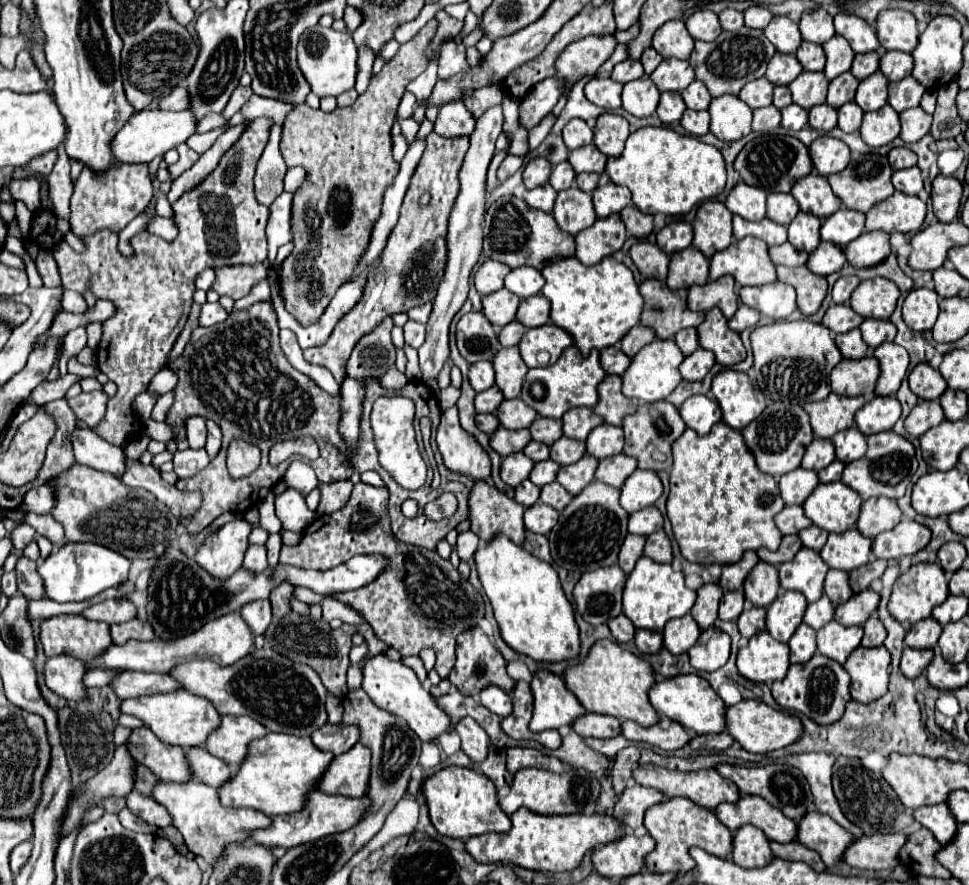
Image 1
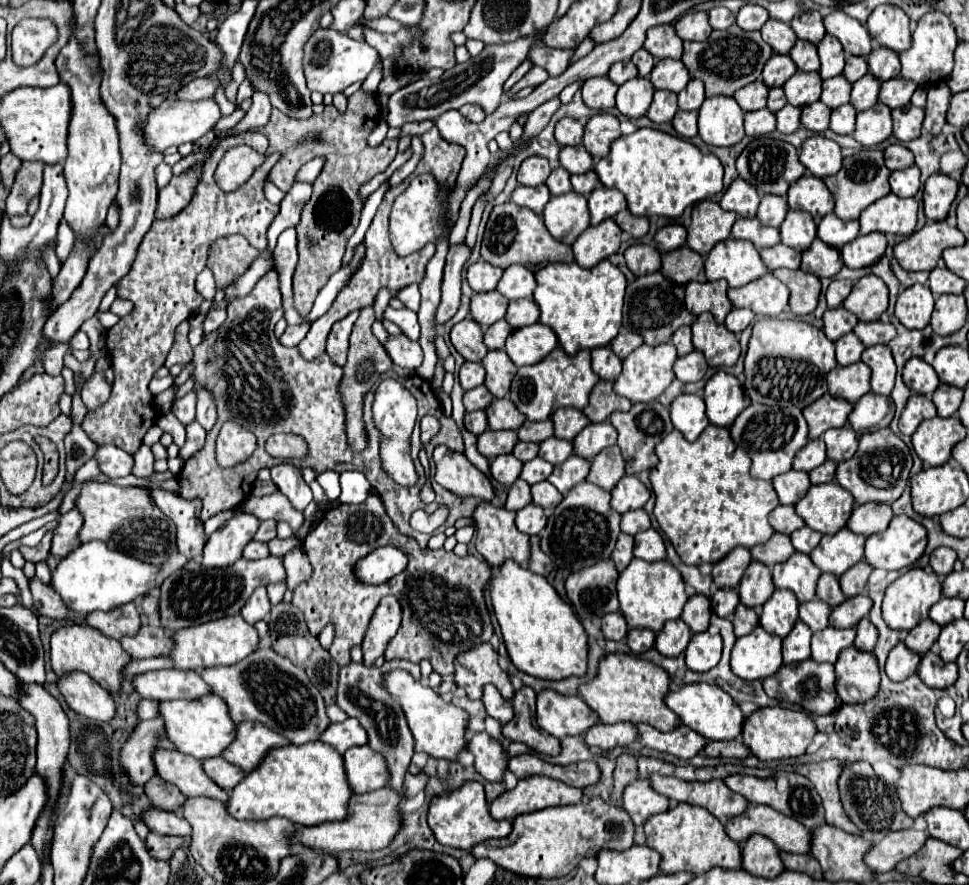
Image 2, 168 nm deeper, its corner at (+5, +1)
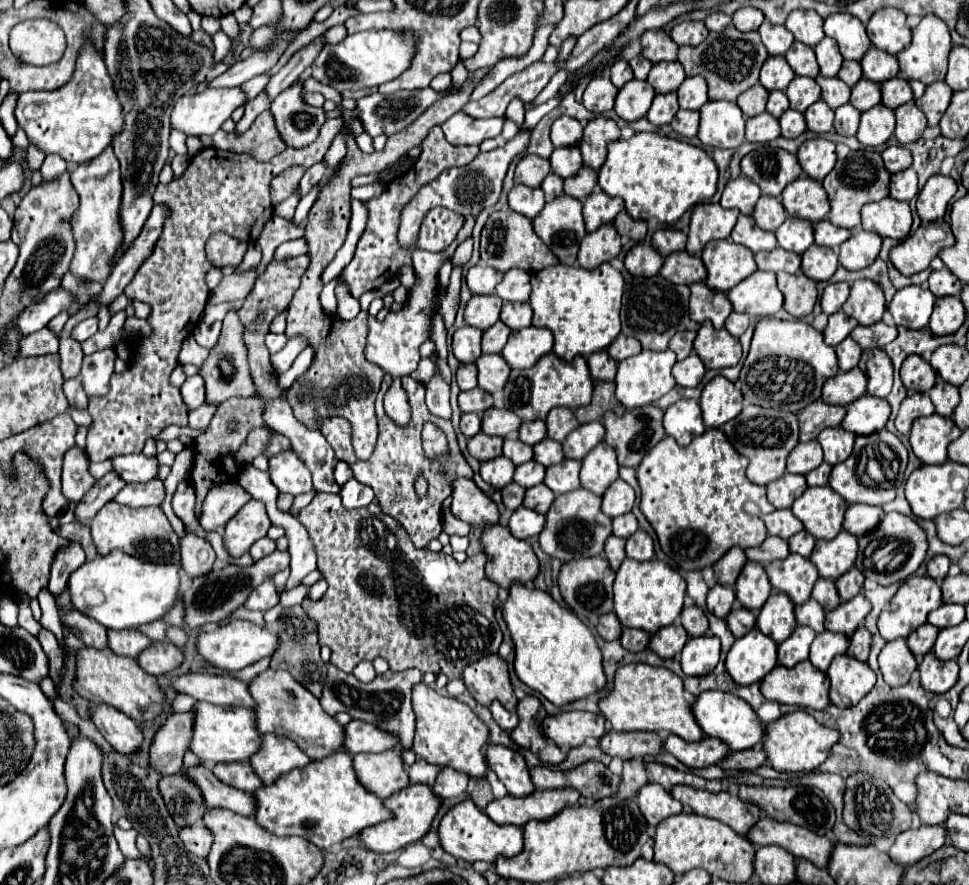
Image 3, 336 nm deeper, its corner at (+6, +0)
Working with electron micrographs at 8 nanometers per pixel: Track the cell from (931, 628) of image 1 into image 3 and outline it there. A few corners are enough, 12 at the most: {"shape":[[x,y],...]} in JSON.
{"shape":[[924,623],[906,641],[916,659],[932,651],[938,629]]}

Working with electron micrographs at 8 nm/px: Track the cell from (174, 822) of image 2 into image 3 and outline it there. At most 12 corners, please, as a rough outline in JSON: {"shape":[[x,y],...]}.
{"shape":[[202,823],[178,829],[186,851],[206,859],[212,835]]}

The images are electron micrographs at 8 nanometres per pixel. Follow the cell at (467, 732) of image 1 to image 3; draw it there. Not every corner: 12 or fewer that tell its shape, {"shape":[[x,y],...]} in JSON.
{"shape":[[488,745],[486,763],[510,795],[534,791],[518,751]]}

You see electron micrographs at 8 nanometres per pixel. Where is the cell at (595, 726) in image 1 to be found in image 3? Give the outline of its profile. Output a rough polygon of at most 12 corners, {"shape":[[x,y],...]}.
{"shape":[[608,731],[600,749],[622,759],[658,755],[662,737]]}

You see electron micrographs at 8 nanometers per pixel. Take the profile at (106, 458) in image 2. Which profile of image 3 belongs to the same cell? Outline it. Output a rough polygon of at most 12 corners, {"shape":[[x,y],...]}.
{"shape":[[142,453],[112,459],[114,473],[126,483],[150,481],[156,457]]}

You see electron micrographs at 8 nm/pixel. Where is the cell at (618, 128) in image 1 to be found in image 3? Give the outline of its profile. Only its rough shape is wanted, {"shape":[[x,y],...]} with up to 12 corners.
{"shape":[[594,117],[584,127],[584,165],[598,171],[606,145],[620,139],[612,119]]}

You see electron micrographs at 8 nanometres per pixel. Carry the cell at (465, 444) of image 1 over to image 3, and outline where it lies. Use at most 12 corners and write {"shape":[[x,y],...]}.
{"shape":[[468,477],[452,483],[452,515],[482,529],[496,503]]}

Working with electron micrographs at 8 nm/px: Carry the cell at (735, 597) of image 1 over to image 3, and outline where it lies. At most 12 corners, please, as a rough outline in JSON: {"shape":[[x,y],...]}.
{"shape":[[714,585],[708,611],[726,617],[734,603],[734,589]]}

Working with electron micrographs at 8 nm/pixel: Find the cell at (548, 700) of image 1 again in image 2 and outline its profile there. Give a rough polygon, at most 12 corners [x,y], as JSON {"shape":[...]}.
{"shape":[[537,694],[537,724],[581,736],[599,716],[579,696]]}

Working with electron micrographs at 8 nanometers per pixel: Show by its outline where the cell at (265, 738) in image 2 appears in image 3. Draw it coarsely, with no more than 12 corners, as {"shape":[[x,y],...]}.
{"shape":[[264,733],[248,763],[264,785],[310,761],[294,741]]}

